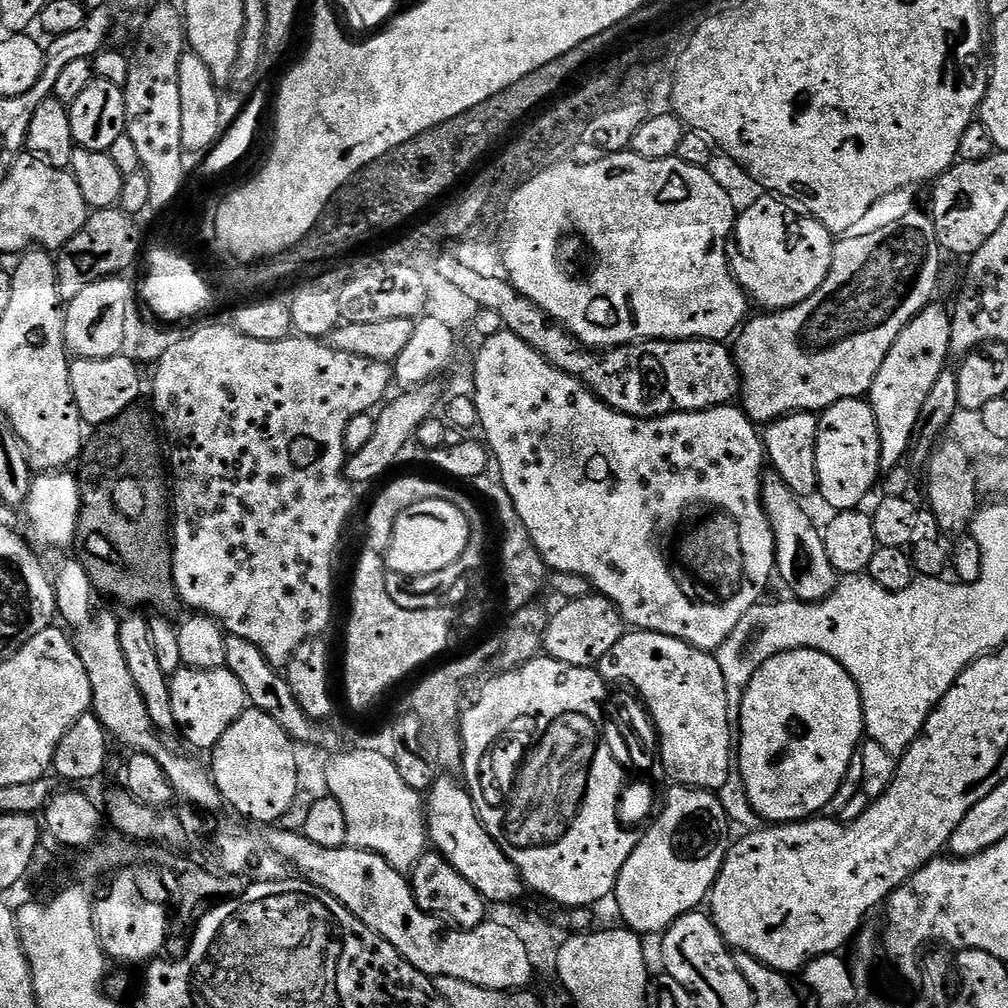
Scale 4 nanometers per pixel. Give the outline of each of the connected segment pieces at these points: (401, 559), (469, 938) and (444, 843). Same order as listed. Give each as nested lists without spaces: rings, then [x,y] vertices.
[[[444,500],[418,502],[418,506],[402,510],[394,522],[386,557],[387,571],[403,576],[421,576],[446,570],[446,566],[458,562],[470,538],[471,530],[466,514],[458,506]]]
[[[284,826],[273,827],[266,839],[285,865],[292,867],[293,864],[308,883],[338,898],[346,910],[386,938],[386,942],[390,942],[390,946],[394,946],[394,950],[398,950],[398,954],[419,972],[433,978],[454,978],[495,992],[514,992],[529,987],[534,956],[514,931],[485,922],[476,929],[440,933],[441,921],[431,912],[419,908],[409,877],[394,870],[386,858],[351,846],[318,846],[318,842],[310,842],[303,831],[291,832],[280,827]]]
[[[451,775],[436,778],[426,793],[426,819],[431,847],[443,855],[471,886],[476,887],[486,901],[508,904],[518,901],[519,896],[526,892],[519,870],[480,821],[467,787],[459,779],[451,780],[448,776]]]

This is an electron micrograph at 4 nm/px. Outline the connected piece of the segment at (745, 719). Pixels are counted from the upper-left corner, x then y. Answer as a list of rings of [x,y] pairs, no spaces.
[[[803,648],[802,650],[783,652],[767,660],[756,671],[754,678],[748,684],[747,690],[744,691],[742,714],[738,725],[738,771],[742,774],[748,800],[752,804],[752,809],[756,812],[757,817],[761,821],[771,821],[773,825],[778,825],[799,822],[823,813],[820,811],[835,798],[836,791],[843,786],[844,779],[848,776],[848,767],[851,766],[852,759],[854,761],[857,759],[858,745],[865,739],[865,736],[864,711],[862,710],[860,691],[854,682],[854,678],[850,678],[848,671],[838,662],[834,662],[834,658],[830,658],[818,650],[806,650]]]

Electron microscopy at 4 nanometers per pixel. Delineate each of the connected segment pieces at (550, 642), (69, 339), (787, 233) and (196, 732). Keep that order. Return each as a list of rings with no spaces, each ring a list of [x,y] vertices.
[[[589,594],[586,597],[569,600],[560,605],[562,606],[557,612],[553,611],[551,613],[548,629],[544,635],[543,651],[551,656],[553,660],[566,662],[570,666],[578,666],[579,668],[590,668],[604,657],[606,650],[610,650],[610,646],[614,646],[614,642],[618,642],[623,638],[626,631],[624,619],[620,617],[620,612],[616,609],[615,604],[604,596]]]
[[[123,275],[96,280],[82,294],[67,301],[64,308],[64,347],[73,357],[82,360],[101,360],[121,355],[125,351],[126,309],[134,299],[133,281],[123,280]]]
[[[765,194],[758,202],[754,202],[754,206],[739,213],[736,223],[730,229],[730,235],[732,240],[727,241],[728,267],[732,270],[732,277],[739,282],[741,290],[748,295],[749,301],[755,307],[756,304],[760,307],[757,309],[793,308],[795,304],[810,298],[810,294],[814,294],[814,290],[818,290],[818,286],[826,282],[826,274],[832,265],[833,233],[828,232],[826,226],[813,216],[801,214],[791,203],[775,195]]]
[[[227,666],[215,668],[214,670],[198,670],[197,668],[181,667],[169,679],[170,686],[170,707],[174,709],[174,722],[179,735],[184,735],[184,740],[192,748],[205,748],[211,750],[216,743],[238,722],[238,718],[249,707],[248,695],[244,693],[242,682],[234,675]]]

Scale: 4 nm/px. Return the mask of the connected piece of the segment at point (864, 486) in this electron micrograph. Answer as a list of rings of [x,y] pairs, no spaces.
[[[857,398],[854,400],[843,400],[838,402],[834,406],[825,408],[823,412],[819,413],[818,416],[820,422],[820,429],[818,430],[818,442],[816,443],[816,453],[818,454],[818,482],[820,483],[818,489],[819,499],[824,499],[826,503],[832,507],[832,510],[836,512],[850,512],[861,507],[860,504],[868,496],[868,491],[876,484],[876,475],[881,475],[880,469],[880,452],[879,452],[879,438],[878,438],[878,426],[876,425],[876,419],[874,418],[874,410],[872,409],[871,403],[867,399]]]

